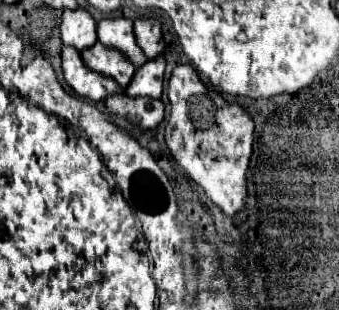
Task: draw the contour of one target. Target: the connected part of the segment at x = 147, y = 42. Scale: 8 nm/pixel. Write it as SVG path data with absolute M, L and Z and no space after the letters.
M137 18L135 20L135 38L137 44L145 50L147 58L155 58L165 50L161 22L155 18Z

